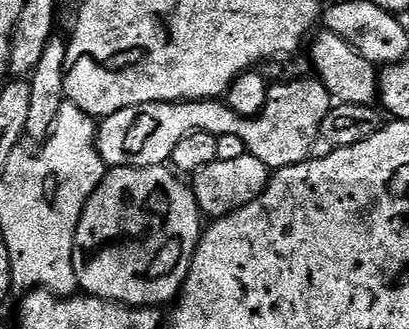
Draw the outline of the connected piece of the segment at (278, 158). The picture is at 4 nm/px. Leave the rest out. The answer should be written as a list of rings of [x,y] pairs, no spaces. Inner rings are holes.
[[[305,79],[301,81],[287,81],[285,83],[271,84],[268,91],[268,99],[264,107],[255,117],[241,117],[239,113],[230,109],[225,100],[213,101],[157,101],[156,103],[144,103],[124,107],[124,111],[116,111],[112,115],[101,118],[98,125],[98,153],[102,162],[110,169],[143,169],[144,167],[165,166],[169,162],[172,150],[176,143],[184,139],[184,135],[192,135],[196,131],[208,131],[212,135],[240,135],[244,139],[246,152],[260,159],[271,171],[277,171],[295,165],[301,161],[311,160],[315,152],[314,144],[319,144],[322,135],[324,115],[328,115],[332,104],[330,92],[322,86],[317,79]]]

